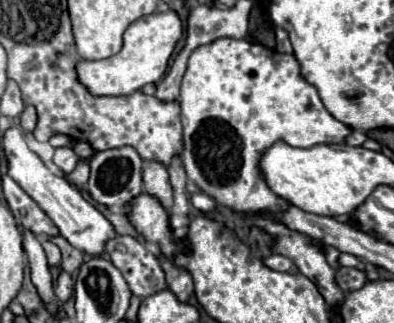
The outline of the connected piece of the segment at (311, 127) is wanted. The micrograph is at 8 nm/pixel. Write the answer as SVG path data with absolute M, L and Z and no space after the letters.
M227 37L201 45L187 61L179 105L187 179L215 203L229 207L249 225L271 235L271 253L289 257L319 287L329 305L341 303L343 291L335 285L335 269L327 263L321 247L309 235L285 227L279 219L265 217L267 213L275 215L291 207L287 199L269 189L259 167L271 145L277 141L291 147L345 143L353 133L349 125L337 121L325 109L319 91L301 77L295 55L283 55L261 43Z

